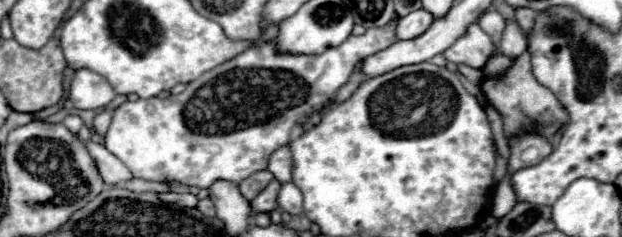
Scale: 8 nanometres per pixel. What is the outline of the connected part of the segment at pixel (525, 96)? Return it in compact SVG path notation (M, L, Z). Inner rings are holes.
M522 53L514 61L512 69L508 69L508 73L504 77L484 79L482 81L482 91L486 93L490 105L496 107L496 111L502 115L502 119L504 119L504 133L506 135L516 135L518 131L522 131L522 127L526 127L528 131L536 131L536 123L538 123L538 131L542 135L552 135L564 123L568 123L568 113L560 105L560 101L554 97L554 93L550 93L550 89L542 87L534 79L532 67L530 67L530 57L526 53ZM520 113L524 115L522 119L520 119Z

